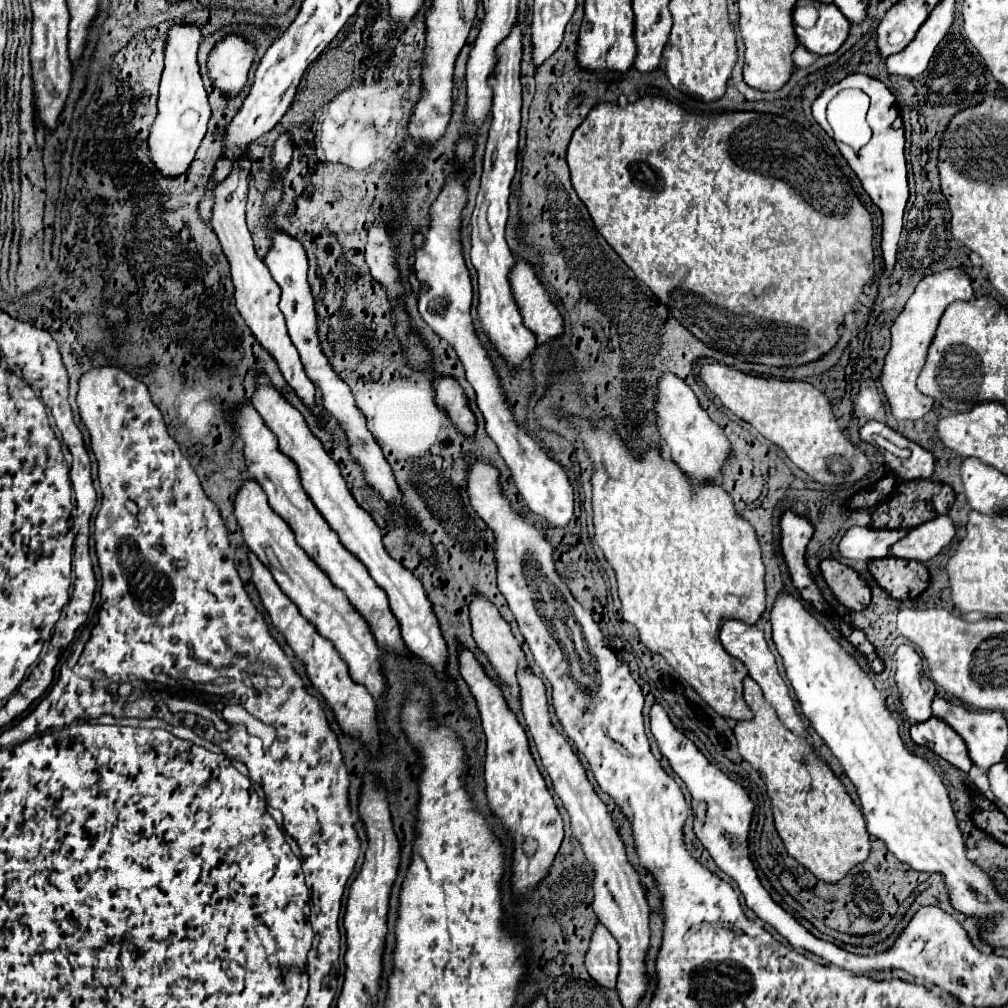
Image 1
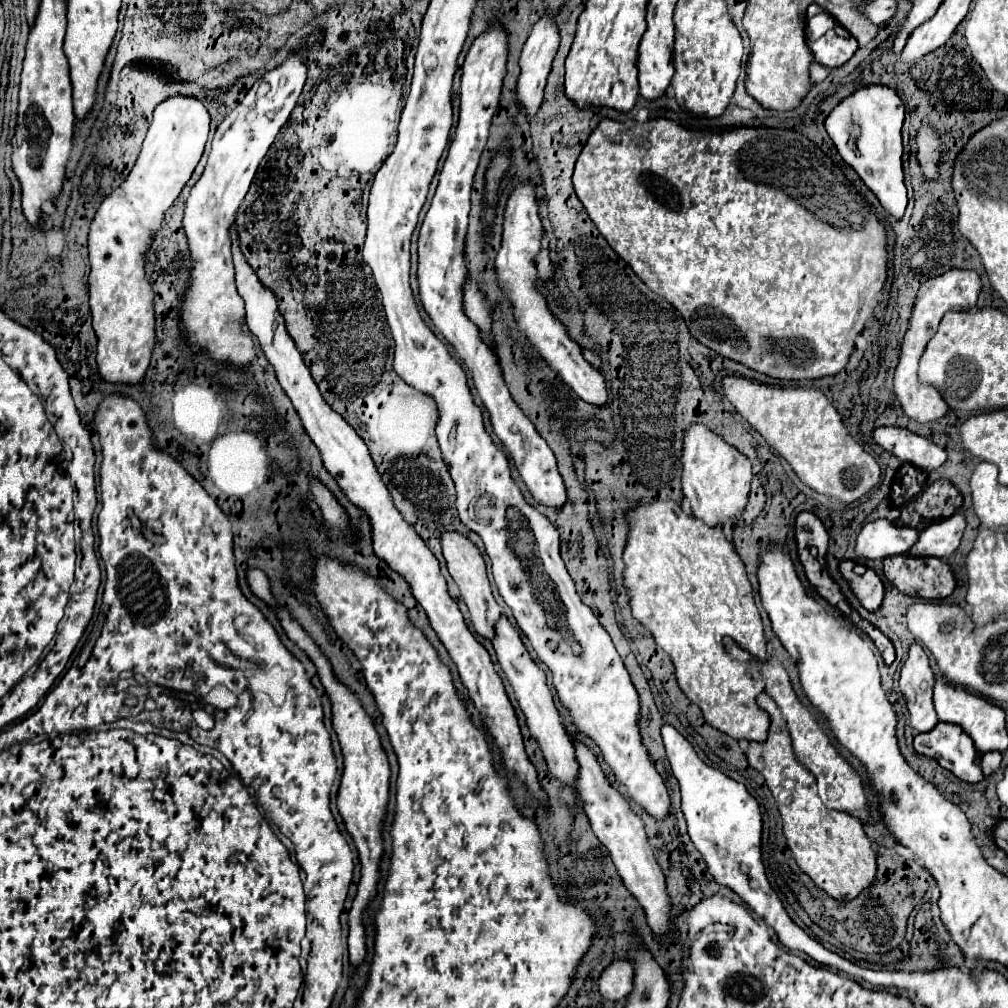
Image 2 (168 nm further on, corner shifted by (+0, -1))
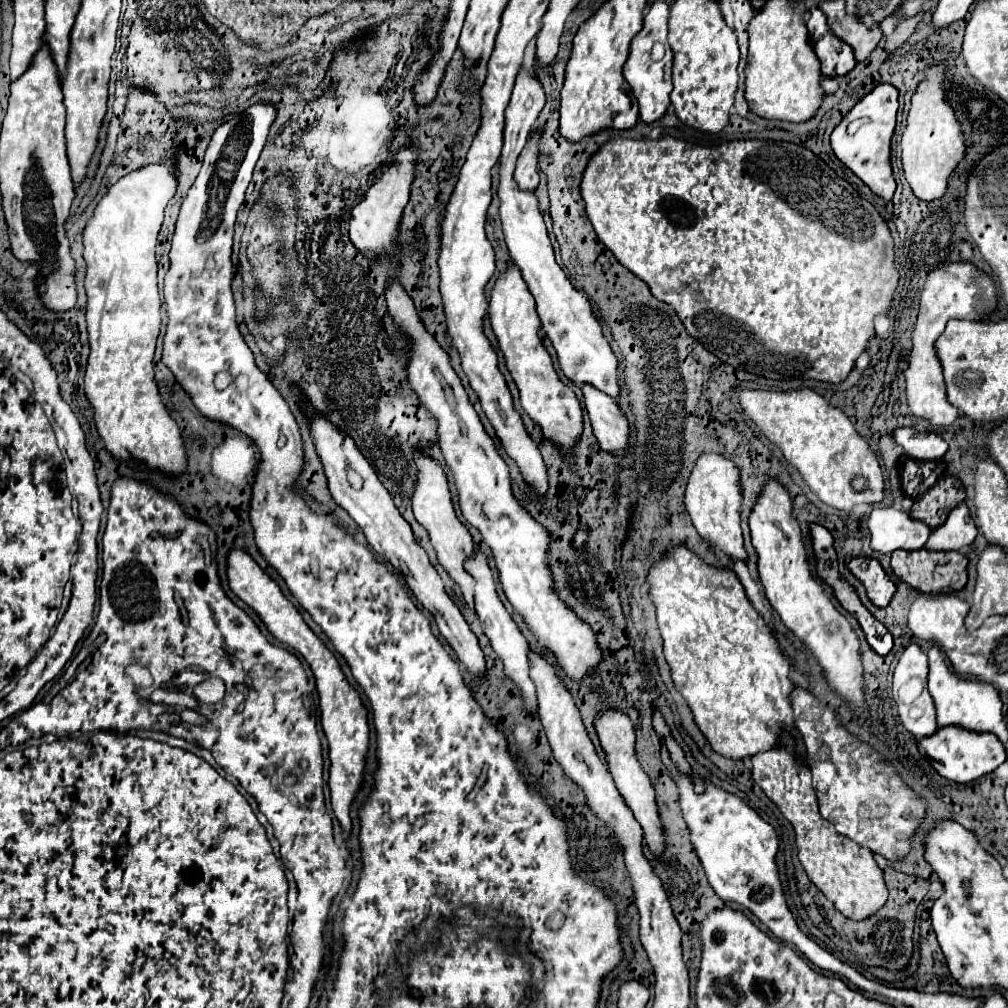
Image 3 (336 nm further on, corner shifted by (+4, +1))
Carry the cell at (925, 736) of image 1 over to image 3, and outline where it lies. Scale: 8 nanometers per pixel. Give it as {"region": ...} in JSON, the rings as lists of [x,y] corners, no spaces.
{"region":[[[941,727],[933,735],[919,739],[919,753],[923,757],[931,759],[931,765],[937,769],[939,775],[943,775],[949,781],[955,783],[969,783],[973,779],[979,779],[981,775],[993,773],[997,765],[1001,765],[1007,757],[1003,743],[991,735],[991,733],[971,733],[961,727]]]}

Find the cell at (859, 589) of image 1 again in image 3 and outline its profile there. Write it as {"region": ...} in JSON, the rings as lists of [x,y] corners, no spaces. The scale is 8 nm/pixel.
{"region":[[[851,559],[849,561],[849,571],[865,585],[867,595],[873,601],[873,605],[885,607],[895,593],[893,581],[889,579],[889,575],[883,571],[879,561],[875,561],[875,559],[869,559],[869,569],[867,571],[861,571],[859,565],[861,565],[859,559]]]}

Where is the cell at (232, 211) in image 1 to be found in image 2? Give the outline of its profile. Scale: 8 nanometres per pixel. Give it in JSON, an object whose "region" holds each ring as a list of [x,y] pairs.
{"region":[[[235,229],[231,231],[231,237],[233,237],[233,259],[235,259],[235,269],[237,269],[237,291],[239,291],[239,295],[245,301],[247,327],[259,339],[263,353],[267,355],[269,363],[275,367],[277,381],[283,387],[283,391],[287,393],[287,397],[291,399],[293,407],[297,409],[307,435],[317,445],[317,449],[321,453],[321,459],[323,459],[323,467],[333,475],[333,479],[337,481],[337,485],[341,487],[345,497],[369,517],[375,555],[379,559],[383,559],[393,571],[397,571],[409,583],[413,597],[425,609],[425,613],[427,613],[427,617],[431,621],[431,627],[435,629],[435,633],[439,635],[441,643],[445,645],[445,649],[449,651],[451,659],[455,661],[459,677],[461,677],[463,685],[467,687],[469,697],[473,699],[475,707],[481,711],[481,715],[491,717],[489,731],[491,731],[491,735],[493,735],[493,739],[495,739],[495,743],[497,743],[497,747],[499,747],[499,751],[503,755],[505,765],[517,773],[517,777],[527,785],[527,789],[531,791],[531,795],[535,799],[545,801],[547,797],[545,797],[545,791],[541,789],[541,785],[537,781],[535,767],[531,765],[531,761],[525,755],[521,729],[519,729],[515,711],[513,711],[513,707],[511,707],[511,703],[509,703],[509,699],[505,695],[501,677],[495,673],[487,649],[467,629],[457,603],[449,597],[445,577],[439,571],[439,561],[435,559],[431,549],[423,543],[423,539],[415,533],[415,529],[403,519],[403,515],[399,515],[397,507],[391,503],[391,493],[387,491],[385,483],[381,481],[365,441],[321,397],[315,381],[311,379],[311,373],[307,371],[307,365],[303,363],[303,359],[301,359],[301,355],[299,355],[299,351],[297,351],[297,347],[293,343],[293,339],[287,335],[283,317],[277,311],[275,295],[267,287],[261,285],[261,281],[257,279],[253,269],[247,265],[247,261],[245,261],[245,257],[243,257],[239,245],[237,245]]]}

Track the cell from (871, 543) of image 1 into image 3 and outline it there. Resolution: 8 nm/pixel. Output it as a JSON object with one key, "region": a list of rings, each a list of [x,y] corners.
{"region":[[[875,507],[867,525],[871,533],[871,549],[879,553],[893,553],[897,549],[915,551],[925,545],[931,533],[927,525],[893,507]]]}

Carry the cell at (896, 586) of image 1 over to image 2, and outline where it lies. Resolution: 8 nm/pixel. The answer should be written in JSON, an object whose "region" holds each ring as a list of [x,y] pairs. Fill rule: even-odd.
{"region":[[[891,555],[885,561],[885,577],[905,595],[923,599],[945,599],[955,589],[955,575],[947,561],[937,557]],[[941,569],[941,587],[939,587]]]}

